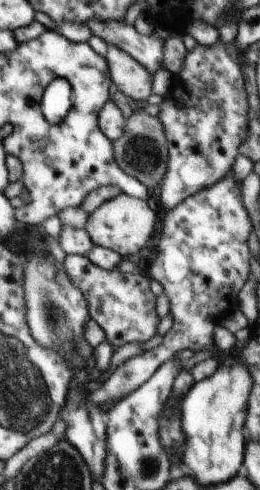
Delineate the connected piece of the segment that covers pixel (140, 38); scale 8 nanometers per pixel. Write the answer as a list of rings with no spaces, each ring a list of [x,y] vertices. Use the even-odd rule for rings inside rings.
[[[124,17],[109,22],[92,20],[86,25],[93,36],[101,37],[106,43],[119,46],[129,53],[151,76],[164,68],[164,39],[158,35],[140,35],[134,26],[124,21]]]

